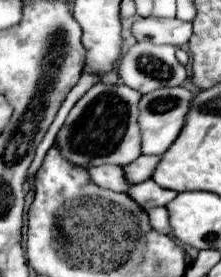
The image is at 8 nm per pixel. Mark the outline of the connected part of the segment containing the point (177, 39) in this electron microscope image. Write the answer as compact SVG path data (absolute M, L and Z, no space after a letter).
M138 18L132 24L132 36L136 42L148 40L152 44L184 46L192 36L192 24L178 18Z

